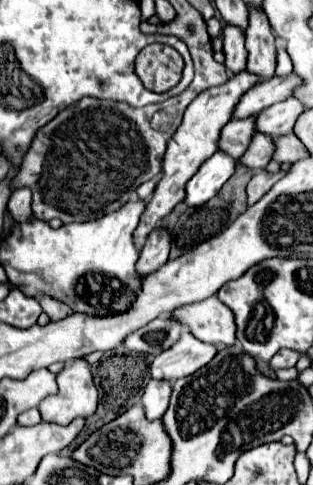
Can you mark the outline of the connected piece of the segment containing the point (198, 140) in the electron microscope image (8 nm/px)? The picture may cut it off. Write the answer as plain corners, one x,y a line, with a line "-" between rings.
240,71
234,73
224,85
218,87
210,87
206,91
202,91
186,109
184,113
184,121
180,125
180,129
174,133
174,137
168,141
168,149
162,161
162,177
158,181
158,187
154,191
154,197
148,201
146,211
140,219
140,225
134,233
136,239
146,239
146,235
156,229
160,225
160,221
180,203
184,201
184,185
190,181
190,177
200,169
200,165
212,157
218,149
216,149
216,141
220,139
220,129
232,119
232,109
236,109
236,101
240,101
240,97
248,91
248,87
256,85
260,81
260,77
252,77
252,73
248,71

